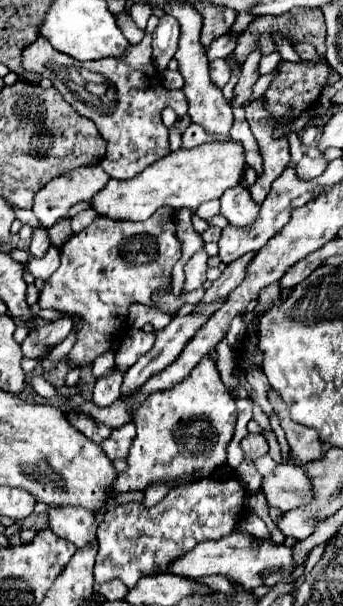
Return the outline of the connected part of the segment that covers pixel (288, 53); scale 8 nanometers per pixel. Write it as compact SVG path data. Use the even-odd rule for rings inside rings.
M280 32L273 34L273 40L276 45L276 51L281 54L283 60L291 62L301 62L300 56L294 51L293 47L287 40L283 40Z

